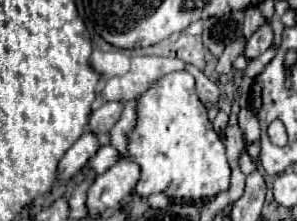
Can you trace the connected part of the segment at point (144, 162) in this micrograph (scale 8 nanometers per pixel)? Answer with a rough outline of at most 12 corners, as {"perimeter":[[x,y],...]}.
{"perimeter":[[189,72],[137,102],[137,196],[229,188],[221,136]]}

